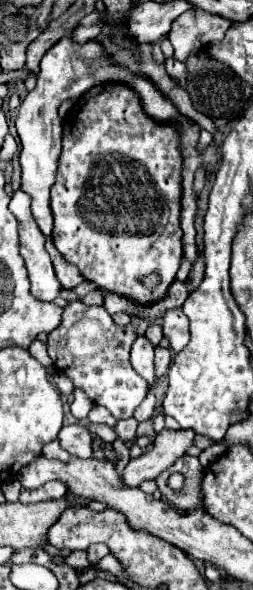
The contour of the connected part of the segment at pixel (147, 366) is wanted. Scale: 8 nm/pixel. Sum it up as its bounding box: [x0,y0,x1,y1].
[130,334,154,384]

